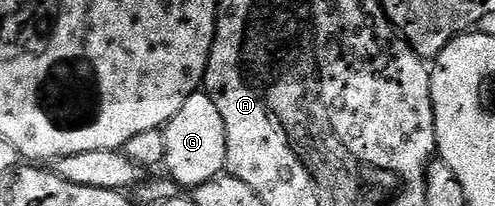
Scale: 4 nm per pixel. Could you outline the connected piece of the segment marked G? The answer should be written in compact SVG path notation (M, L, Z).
M205 91L188 95L188 99L184 99L184 107L180 107L180 111L176 111L176 115L172 115L172 119L164 126L164 151L164 169L170 172L176 184L186 188L183 190L194 190L214 177L223 176L228 151L224 118Z

